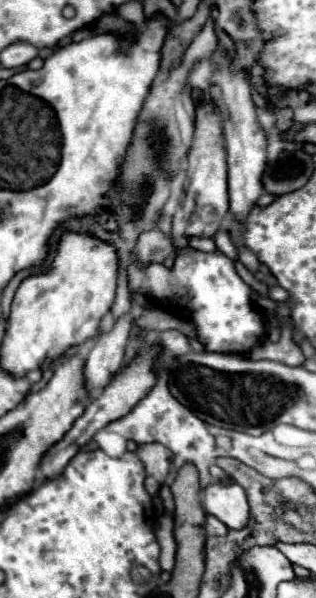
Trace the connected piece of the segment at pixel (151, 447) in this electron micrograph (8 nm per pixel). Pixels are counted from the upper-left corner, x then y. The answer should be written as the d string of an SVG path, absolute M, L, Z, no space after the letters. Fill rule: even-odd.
M146 443L138 445L136 455L146 467L146 491L150 495L158 495L158 489L164 483L172 465L170 449L166 449L162 443Z

